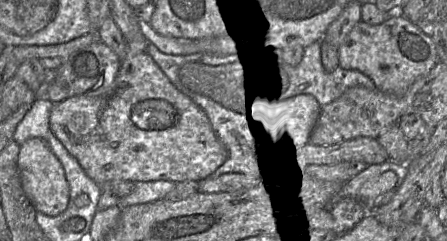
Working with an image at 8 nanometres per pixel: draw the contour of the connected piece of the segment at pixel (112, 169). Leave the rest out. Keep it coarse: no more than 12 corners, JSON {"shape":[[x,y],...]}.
{"shape":[[129,41],[106,93],[53,104],[98,185],[199,182],[228,153]]}

